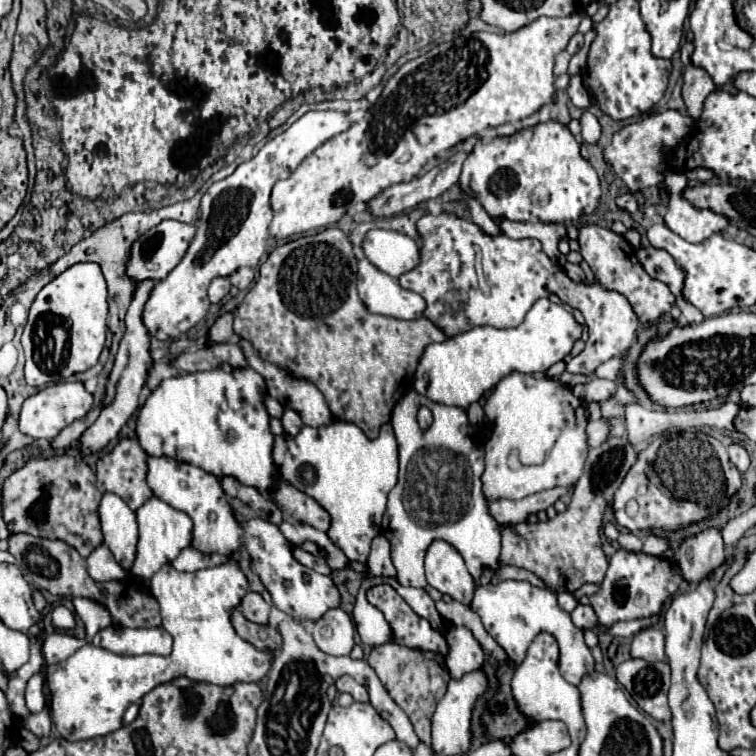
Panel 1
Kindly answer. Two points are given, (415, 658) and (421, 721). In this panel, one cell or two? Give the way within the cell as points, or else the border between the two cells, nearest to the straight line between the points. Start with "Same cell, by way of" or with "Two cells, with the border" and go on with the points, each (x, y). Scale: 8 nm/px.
Same cell, by way of (424, 691)

